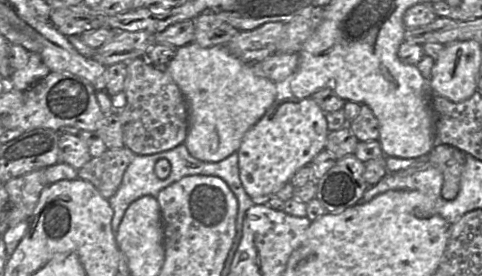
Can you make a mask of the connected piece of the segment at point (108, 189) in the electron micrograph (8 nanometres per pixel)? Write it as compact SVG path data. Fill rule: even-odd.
M129 148L108 149L78 170L78 178L92 183L107 200L118 191L124 173L136 154Z

